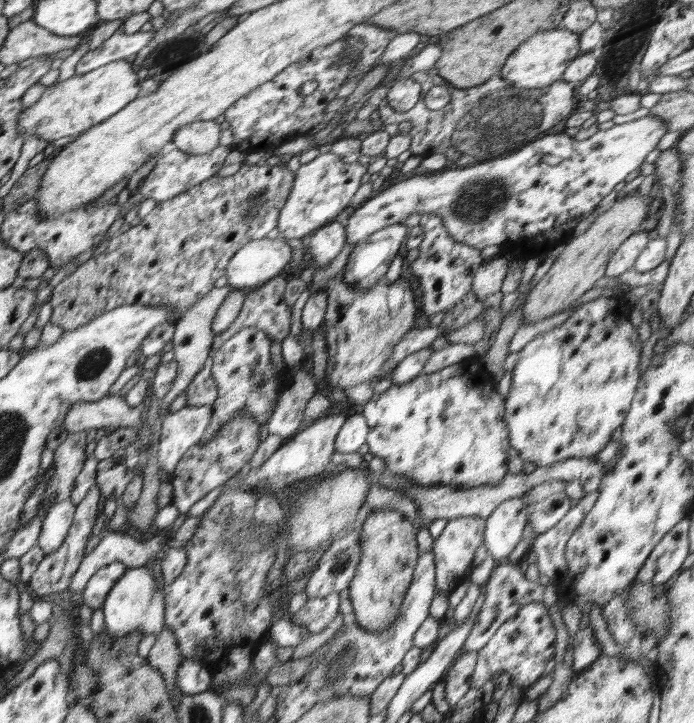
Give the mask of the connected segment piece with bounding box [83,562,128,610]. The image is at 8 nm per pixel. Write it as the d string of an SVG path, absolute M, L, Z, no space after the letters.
M112 562L100 567L84 587L84 604L91 610L102 609L108 592L127 570L127 566L122 562Z

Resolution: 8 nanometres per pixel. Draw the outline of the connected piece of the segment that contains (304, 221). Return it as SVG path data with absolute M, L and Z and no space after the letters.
M330 151L324 154L320 153L314 160L307 164L300 165L299 168L300 171L295 172L293 187L290 189L290 194L279 212L277 228L280 236L284 239L302 239L305 236L308 238L309 234L312 234L315 230L331 223L344 208L349 206L352 197L362 184L360 181L362 180L362 175L367 171L367 165L358 162L342 162L339 156L332 154Z

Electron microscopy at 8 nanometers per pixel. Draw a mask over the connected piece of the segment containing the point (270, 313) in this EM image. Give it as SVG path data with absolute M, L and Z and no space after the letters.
M275 276L270 282L262 284L262 287L254 288L252 292L244 295L242 308L236 316L236 320L220 334L215 334L212 344L211 353L215 352L223 342L226 342L233 334L236 334L244 327L254 327L263 330L266 336L272 341L282 342L284 337L289 334L291 329L292 310L282 296L283 293L283 276Z

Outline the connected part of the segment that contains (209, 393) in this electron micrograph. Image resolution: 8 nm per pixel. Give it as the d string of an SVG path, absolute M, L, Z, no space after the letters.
M210 356L187 386L185 391L188 406L201 407L212 404L216 400L217 384L211 373L212 363L213 357Z

